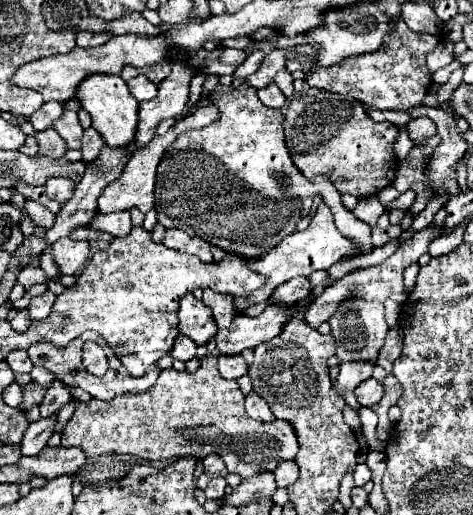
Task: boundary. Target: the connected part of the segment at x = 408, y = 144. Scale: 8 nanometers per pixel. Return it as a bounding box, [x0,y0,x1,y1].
[394,126,414,160]

